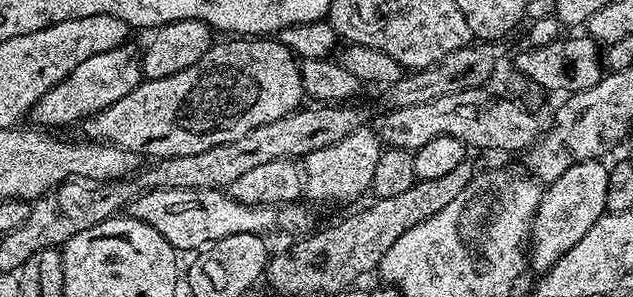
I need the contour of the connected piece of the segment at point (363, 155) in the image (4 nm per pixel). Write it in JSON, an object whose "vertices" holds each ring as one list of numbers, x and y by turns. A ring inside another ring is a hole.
{"vertices":[[365,126,352,132,342,142,334,146,322,146,314,154,303,157,302,175,304,178,303,195,312,200,325,200,328,204,344,204,347,200,356,200,372,186,374,166,378,162,382,145,375,131]]}

